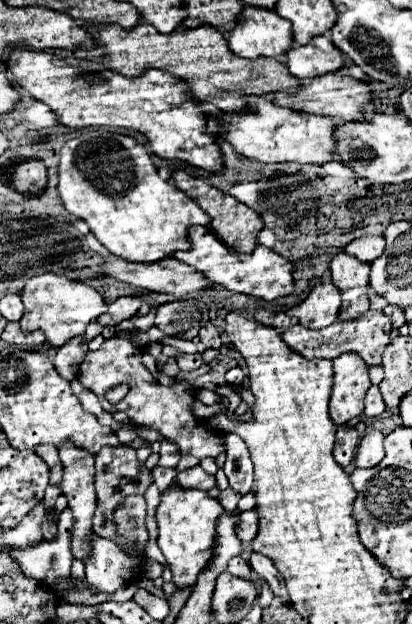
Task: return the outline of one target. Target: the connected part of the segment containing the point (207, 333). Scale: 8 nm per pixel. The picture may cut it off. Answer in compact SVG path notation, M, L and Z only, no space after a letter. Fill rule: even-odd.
M211 322L199 330L198 337L207 348L219 349L222 346L220 333Z

